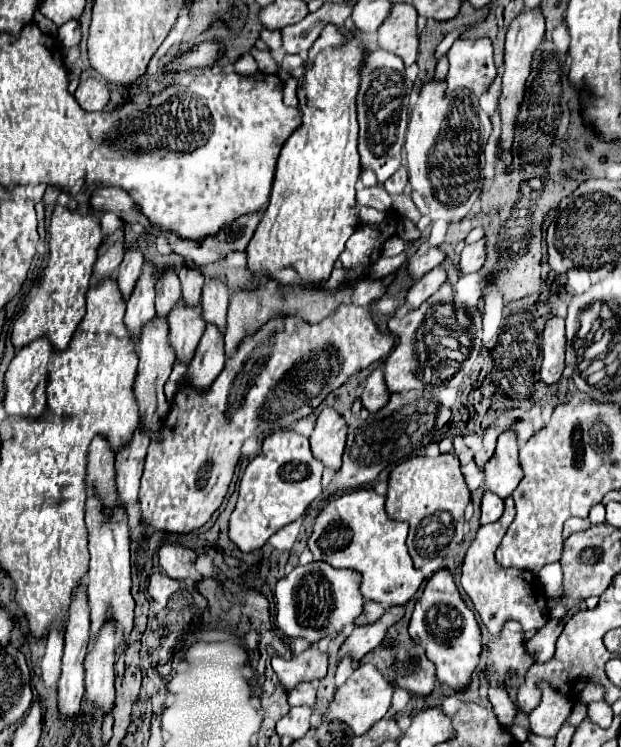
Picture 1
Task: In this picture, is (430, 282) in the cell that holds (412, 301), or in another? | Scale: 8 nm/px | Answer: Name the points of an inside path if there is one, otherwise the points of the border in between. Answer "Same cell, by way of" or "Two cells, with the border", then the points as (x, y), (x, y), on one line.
Same cell, by way of (423, 296)

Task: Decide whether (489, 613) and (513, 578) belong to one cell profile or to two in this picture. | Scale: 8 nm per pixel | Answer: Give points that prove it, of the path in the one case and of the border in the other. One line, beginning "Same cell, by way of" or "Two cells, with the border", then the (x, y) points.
Same cell, by way of (497, 593)

